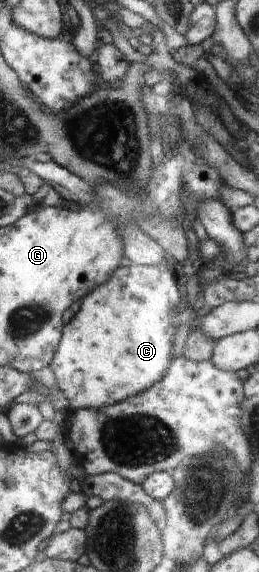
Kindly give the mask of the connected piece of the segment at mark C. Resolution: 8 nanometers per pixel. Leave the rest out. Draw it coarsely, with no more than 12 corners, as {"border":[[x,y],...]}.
{"border":[[168,266],[82,298],[50,367],[70,409],[165,376],[182,306]]}

